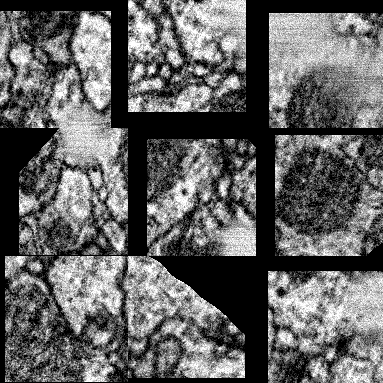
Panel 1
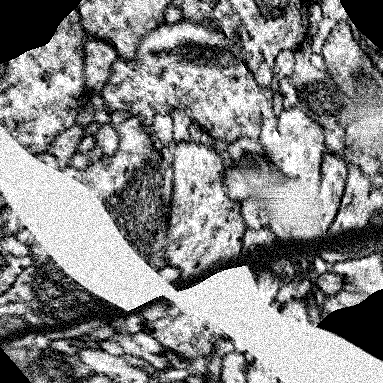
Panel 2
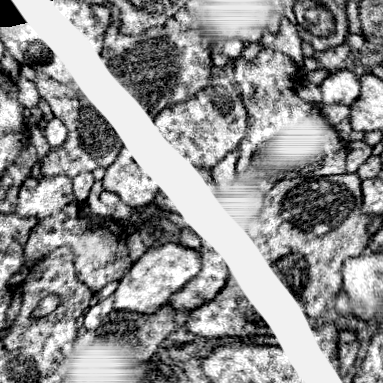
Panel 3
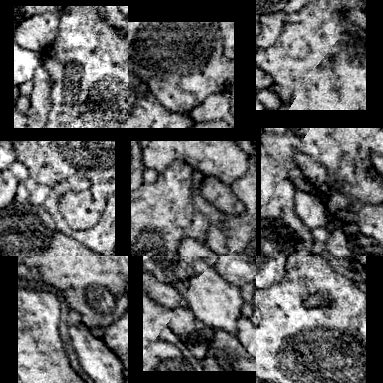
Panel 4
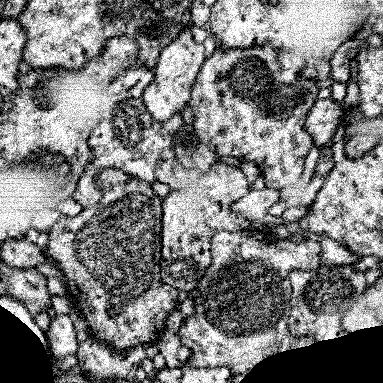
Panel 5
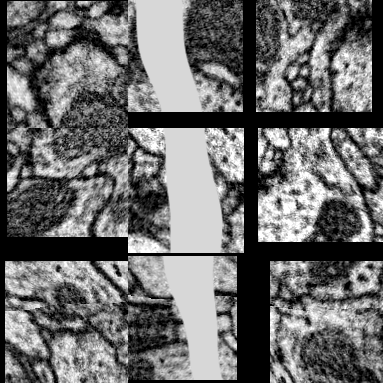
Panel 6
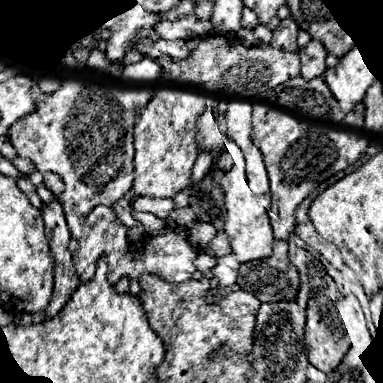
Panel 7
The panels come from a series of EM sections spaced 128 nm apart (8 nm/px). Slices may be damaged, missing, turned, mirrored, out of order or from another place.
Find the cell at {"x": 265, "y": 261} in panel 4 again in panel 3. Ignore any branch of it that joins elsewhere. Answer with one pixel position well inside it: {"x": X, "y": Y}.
{"x": 100, "y": 252}

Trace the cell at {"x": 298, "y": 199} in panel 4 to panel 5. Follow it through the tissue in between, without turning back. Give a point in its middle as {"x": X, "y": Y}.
{"x": 323, "y": 118}

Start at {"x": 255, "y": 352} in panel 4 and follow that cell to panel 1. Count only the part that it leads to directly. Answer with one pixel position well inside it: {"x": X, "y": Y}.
{"x": 114, "y": 232}

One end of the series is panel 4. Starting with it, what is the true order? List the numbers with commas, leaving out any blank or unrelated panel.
4, 5, 1, 6, 2, 3, 7

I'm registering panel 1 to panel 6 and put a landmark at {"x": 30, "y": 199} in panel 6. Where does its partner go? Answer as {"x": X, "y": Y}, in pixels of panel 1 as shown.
{"x": 335, "y": 114}

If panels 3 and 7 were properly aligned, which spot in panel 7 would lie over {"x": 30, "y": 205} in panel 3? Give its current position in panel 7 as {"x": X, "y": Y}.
{"x": 86, "y": 264}

